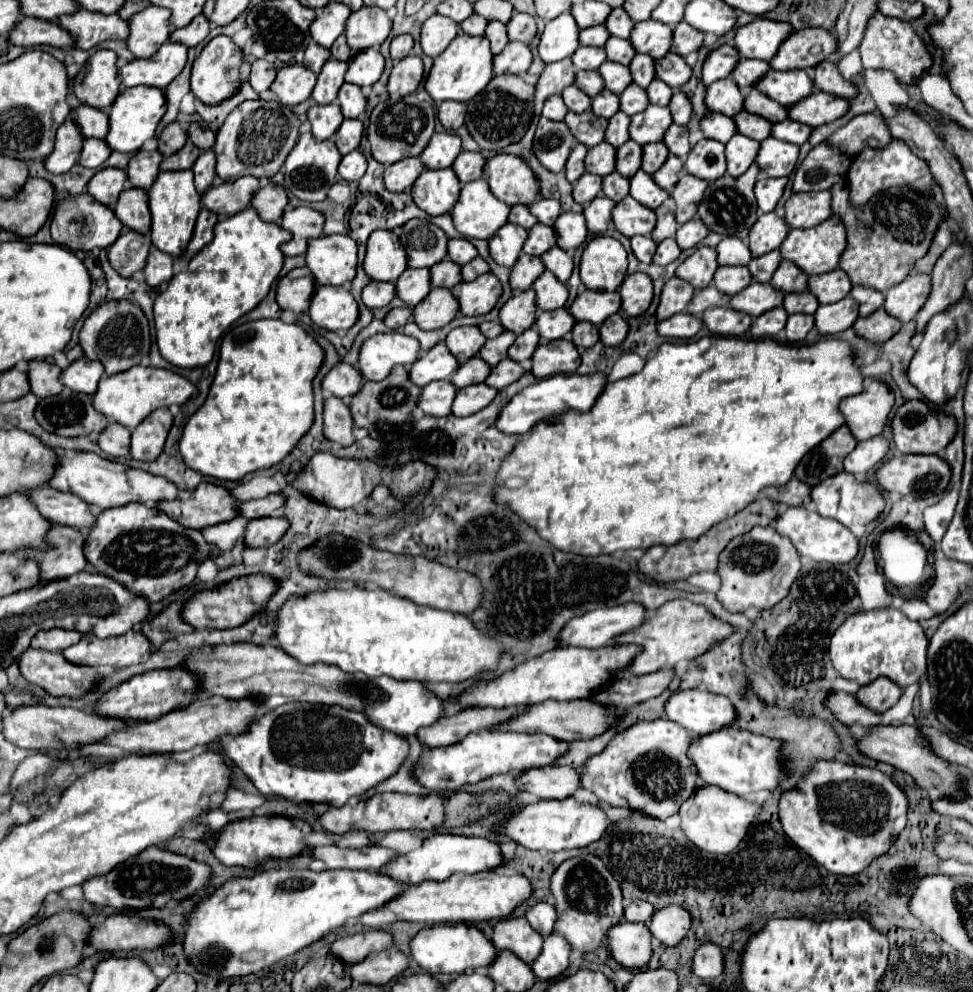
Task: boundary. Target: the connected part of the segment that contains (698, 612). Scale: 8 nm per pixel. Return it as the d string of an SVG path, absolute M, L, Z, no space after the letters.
M670 600L664 606L660 606L654 612L654 616L648 618L636 632L626 632L626 634L618 636L616 642L644 646L644 652L638 654L638 658L628 668L628 672L630 674L648 674L648 672L656 672L660 668L678 666L680 662L694 660L696 656L708 652L714 644L726 640L730 634L734 634L732 624L718 620L704 606L694 604L690 600Z

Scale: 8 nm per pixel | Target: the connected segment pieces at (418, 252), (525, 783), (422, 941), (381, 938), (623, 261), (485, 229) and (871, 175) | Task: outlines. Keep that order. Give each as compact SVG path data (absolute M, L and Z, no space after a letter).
M410 220L402 226L400 240L406 248L410 268L430 268L448 254L446 234L430 220Z
M548 766L524 772L518 778L518 786L520 790L528 790L542 800L564 800L580 788L580 774L570 766Z
M442 924L424 928L414 936L410 946L412 958L430 974L462 974L466 970L490 966L496 960L496 948L492 940L488 940L484 932L472 924Z
M368 930L362 934L338 938L332 944L332 952L338 954L346 962L346 966L352 966L356 962L362 962L368 954L382 952L392 946L394 946L392 934L388 934L386 930Z
M596 236L586 246L580 260L580 278L586 288L598 292L616 292L626 276L628 252L608 236Z
M484 178L464 184L460 198L452 210L456 230L472 240L484 238L490 240L500 226L508 222L510 206L500 202L488 188Z
M892 140L892 144L888 144L884 150L862 150L852 162L848 184L852 206L862 206L864 202L868 202L868 198L872 198L872 194L890 186L912 186L914 190L920 190L920 194L934 192L934 178L928 170L928 164L912 154L912 150L902 140Z

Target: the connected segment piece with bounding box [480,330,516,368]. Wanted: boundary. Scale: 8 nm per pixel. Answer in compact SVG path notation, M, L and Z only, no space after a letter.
M504 330L498 338L488 340L488 342L484 344L484 348L480 350L480 358L484 358L484 360L494 368L502 358L506 358L508 348L512 346L514 340L516 340L516 336L514 336L512 332L508 332L508 330Z

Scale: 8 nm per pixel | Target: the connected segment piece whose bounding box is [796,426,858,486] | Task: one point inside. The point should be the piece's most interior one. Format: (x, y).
(825, 460)

